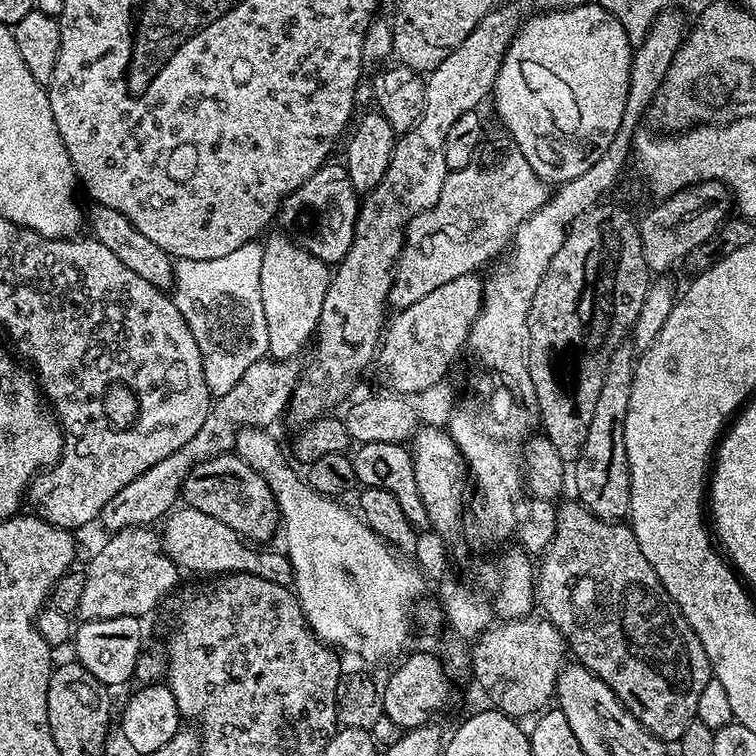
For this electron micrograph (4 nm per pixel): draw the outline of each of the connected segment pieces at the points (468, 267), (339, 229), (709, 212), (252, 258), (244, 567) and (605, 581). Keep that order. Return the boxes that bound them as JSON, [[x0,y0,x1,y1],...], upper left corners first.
[[389,150,549,310],[278,162,358,266],[638,180,734,274],[174,242,268,394],[162,506,292,584],[534,503,713,742]]

